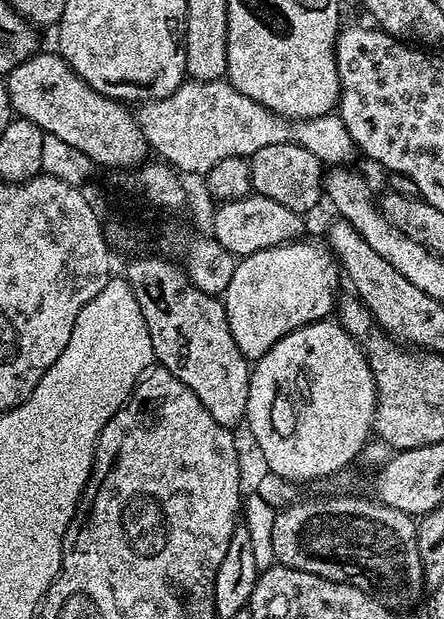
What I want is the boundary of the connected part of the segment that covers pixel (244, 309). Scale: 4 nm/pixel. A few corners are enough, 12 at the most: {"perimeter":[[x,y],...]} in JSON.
{"perimeter":[[323,242],[237,262],[222,294],[234,345],[255,361],[337,306]]}

